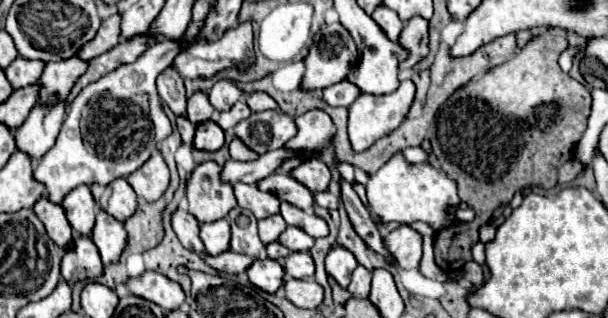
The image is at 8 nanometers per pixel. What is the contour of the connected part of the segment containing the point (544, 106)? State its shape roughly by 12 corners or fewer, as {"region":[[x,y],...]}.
{"region":[[564,35],[532,37],[440,109],[432,151],[472,223],[434,237],[448,273],[492,211],[550,189],[590,91]]}

